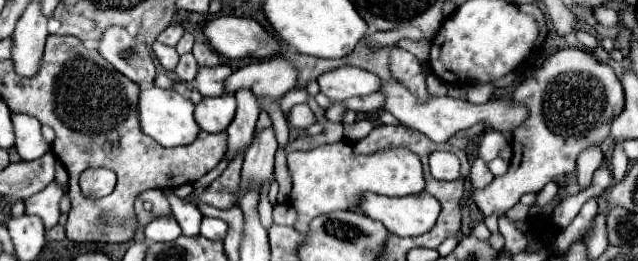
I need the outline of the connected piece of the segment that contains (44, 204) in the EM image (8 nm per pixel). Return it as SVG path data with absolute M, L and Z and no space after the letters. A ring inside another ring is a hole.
M51 181L43 191L27 197L23 203L25 203L25 213L27 215L37 215L43 225L45 225L45 231L49 231L53 225L57 225L59 217L61 217L61 211L59 211L59 201L61 201L61 195L63 195L63 189L57 181Z

